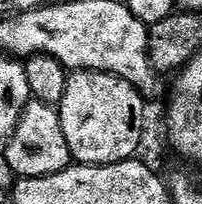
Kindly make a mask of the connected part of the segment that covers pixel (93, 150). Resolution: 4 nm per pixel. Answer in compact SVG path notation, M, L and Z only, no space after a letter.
M78 70L69 73L68 83L66 84L66 92L62 96L60 105L58 107L60 111L60 123L62 124L62 136L66 136L66 144L70 148L72 153L72 162L80 163L86 166L106 166L112 164L118 164L119 162L126 161L133 157L137 153L140 146L140 133L144 130L144 102L139 90L135 86L130 85L124 78L119 78L116 74L103 74L97 70Z

